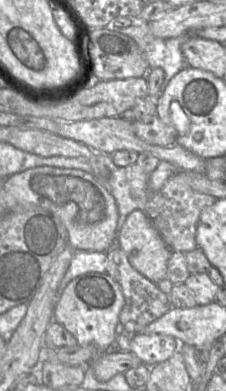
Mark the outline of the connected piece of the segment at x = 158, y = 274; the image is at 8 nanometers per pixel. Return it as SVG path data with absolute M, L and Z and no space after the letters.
M134 210L118 233L118 246L130 264L155 284L167 278L167 263L172 254L144 211Z

